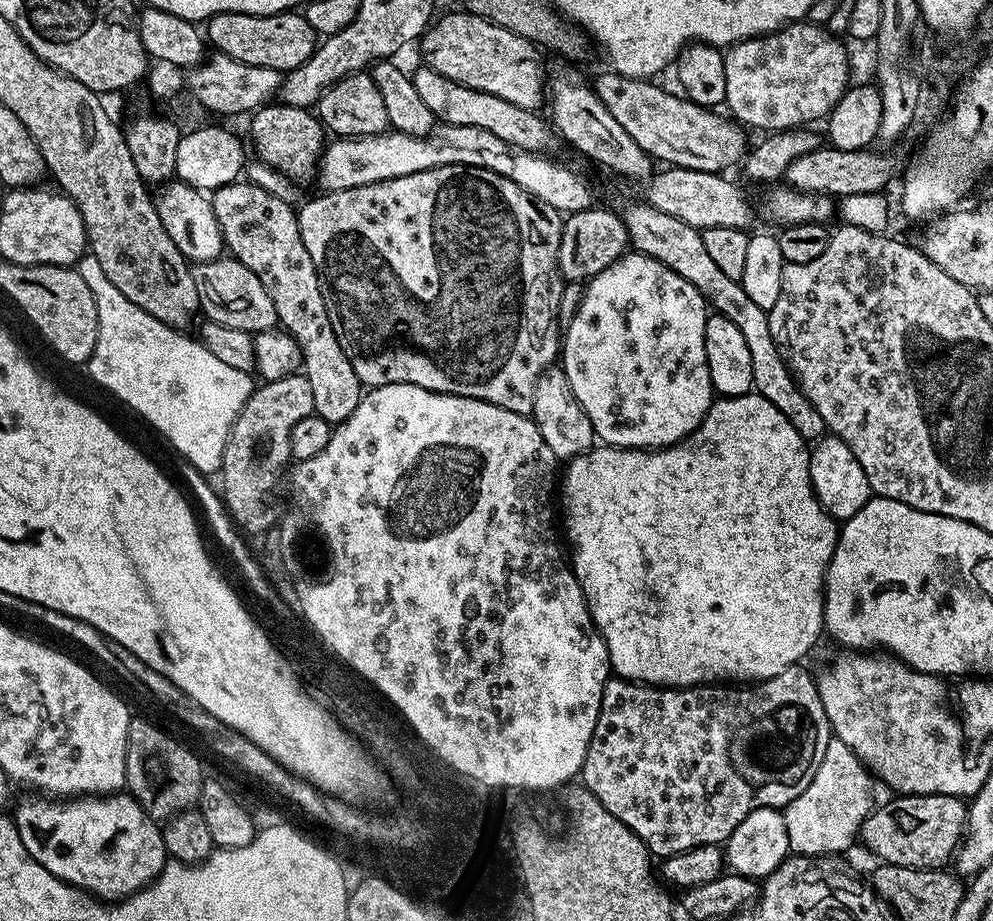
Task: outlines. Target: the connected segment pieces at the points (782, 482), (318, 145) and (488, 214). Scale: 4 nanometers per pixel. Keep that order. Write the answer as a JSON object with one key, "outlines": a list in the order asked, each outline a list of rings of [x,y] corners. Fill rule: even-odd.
{"outlines":[[[[753,390],[747,392],[745,396],[720,396],[713,399],[712,405],[708,408],[707,414],[702,418],[702,422],[692,433],[677,444],[670,445],[669,448],[613,448],[611,446],[593,446],[581,456],[567,461],[565,470],[562,472],[562,483],[558,488],[558,496],[564,499],[564,528],[568,531],[568,540],[572,543],[570,548],[570,563],[572,573],[578,578],[578,586],[582,586],[582,594],[588,603],[588,613],[592,615],[592,622],[596,625],[597,632],[606,642],[608,651],[609,669],[621,680],[635,680],[637,684],[654,684],[662,688],[694,688],[697,686],[712,686],[717,682],[759,682],[774,678],[774,674],[782,674],[782,670],[799,665],[800,660],[816,644],[820,632],[825,631],[824,627],[824,575],[828,572],[828,564],[832,561],[832,555],[836,549],[836,538],[838,535],[837,521],[832,519],[824,511],[820,504],[815,490],[812,488],[811,474],[808,469],[809,445],[794,430],[790,418],[774,406],[766,397]]],[[[272,102],[261,105],[251,115],[249,143],[253,144],[261,163],[278,169],[293,182],[301,182],[315,177],[319,167],[320,157],[326,146],[326,130],[319,117],[309,109],[292,107],[289,104]]],[[[438,166],[434,170],[406,174],[406,178],[390,178],[370,186],[354,186],[350,190],[319,195],[299,205],[296,221],[302,242],[306,242],[310,258],[314,258],[314,270],[318,274],[330,326],[334,326],[334,334],[346,358],[350,358],[350,366],[354,366],[354,374],[358,374],[361,385],[365,389],[391,384],[422,386],[422,390],[474,398],[502,406],[502,410],[514,410],[514,414],[531,416],[538,378],[557,363],[562,352],[562,329],[558,317],[566,281],[560,275],[559,264],[564,224],[561,212],[534,199],[510,178],[478,166]]]]}

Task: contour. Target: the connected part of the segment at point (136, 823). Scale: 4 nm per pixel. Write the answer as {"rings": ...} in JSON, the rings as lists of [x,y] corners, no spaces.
{"rings":[[[32,798],[36,800],[24,800],[14,812],[14,819],[20,829],[22,846],[28,848],[28,853],[40,864],[46,866],[54,874],[54,878],[67,880],[76,888],[83,888],[92,893],[93,896],[105,901],[112,902],[117,898],[132,896],[138,889],[145,888],[148,883],[156,879],[156,873],[163,870],[166,863],[166,853],[164,850],[164,833],[158,830],[155,823],[149,822],[147,814],[140,809],[140,803],[131,798],[116,800],[120,798],[64,798],[59,801],[60,808],[52,808],[53,801],[48,798]]]}

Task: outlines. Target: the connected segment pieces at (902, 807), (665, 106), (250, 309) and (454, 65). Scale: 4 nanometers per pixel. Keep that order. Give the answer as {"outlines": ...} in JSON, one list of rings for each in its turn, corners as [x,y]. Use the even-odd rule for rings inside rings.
{"outlines":[[[[897,795],[884,805],[873,807],[872,813],[864,819],[858,836],[863,845],[886,864],[897,864],[907,868],[930,868],[940,870],[953,859],[960,841],[966,835],[968,826],[968,804],[959,796],[905,796]]],[[[605,70],[594,81],[594,87],[602,106],[610,110],[622,130],[626,130],[653,161],[665,160],[663,163],[668,166],[723,173],[731,164],[739,165],[750,147],[750,140],[744,137],[745,129],[737,121],[727,115],[719,116],[719,111],[695,104],[675,91],[667,92],[651,79],[635,80]]],[[[221,255],[219,260],[207,260],[192,268],[192,277],[198,286],[200,312],[211,323],[222,326],[234,326],[234,330],[246,330],[253,334],[271,332],[277,327],[274,302],[270,302],[270,294],[266,294],[266,286],[258,282],[258,274],[231,255]]],[[[465,10],[457,11],[429,24],[427,32],[420,37],[418,48],[424,51],[423,63],[467,88],[494,94],[494,98],[506,98],[514,106],[539,109],[539,104],[546,100],[546,68],[544,72],[541,49],[502,26]]]]}

